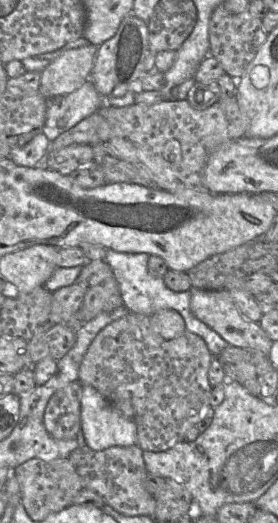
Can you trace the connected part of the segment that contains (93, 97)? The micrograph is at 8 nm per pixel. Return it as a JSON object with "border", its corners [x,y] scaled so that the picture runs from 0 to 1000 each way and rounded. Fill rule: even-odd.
{"border":[[[317,151],[284,170],[230,182],[216,205],[187,191],[169,191],[151,256],[187,272],[227,252],[345,216],[367,201],[374,189]]]}

